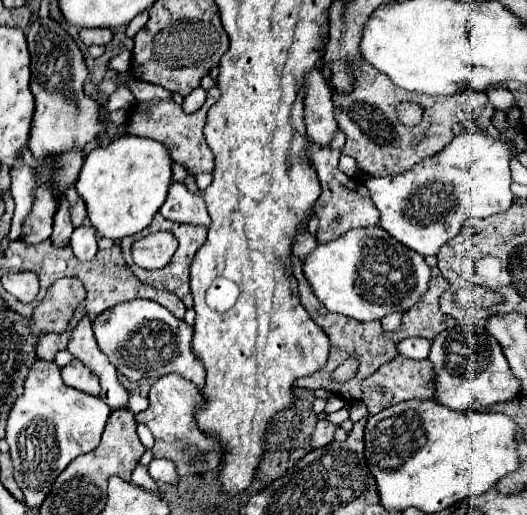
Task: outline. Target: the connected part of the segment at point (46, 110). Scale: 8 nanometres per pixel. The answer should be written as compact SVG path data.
M37 19L27 31L27 45L31 51L31 93L35 97L35 113L31 119L31 139L27 143L35 159L51 159L51 165L41 163L35 189L35 201L31 213L23 221L21 241L27 245L41 243L51 237L51 225L59 201L71 183L77 181L81 165L85 161L83 149L89 141L105 133L105 119L101 119L101 107L95 99L87 99L83 93L83 81L87 79L87 67L77 43L65 33L65 29L53 19Z

